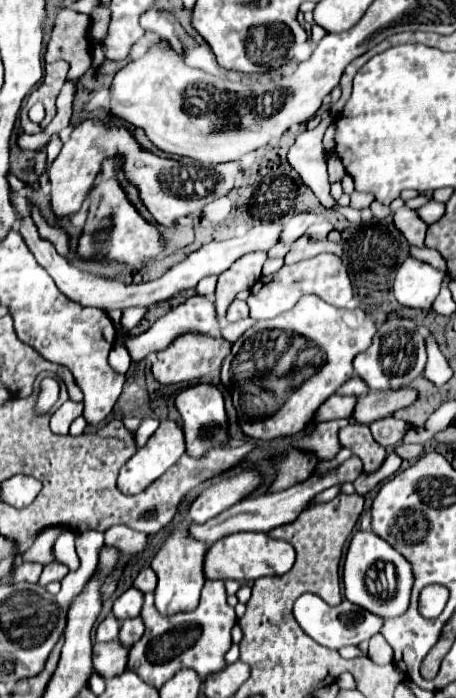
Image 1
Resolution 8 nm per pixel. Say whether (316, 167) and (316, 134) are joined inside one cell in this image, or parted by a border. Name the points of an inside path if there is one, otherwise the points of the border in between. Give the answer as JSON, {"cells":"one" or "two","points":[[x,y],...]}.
{"cells":"one","points":[[310,151]]}

